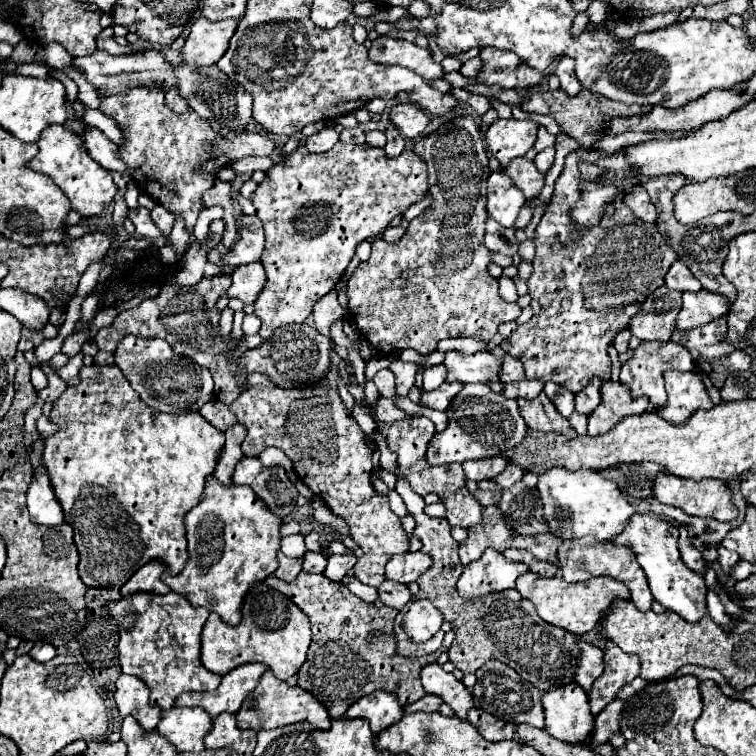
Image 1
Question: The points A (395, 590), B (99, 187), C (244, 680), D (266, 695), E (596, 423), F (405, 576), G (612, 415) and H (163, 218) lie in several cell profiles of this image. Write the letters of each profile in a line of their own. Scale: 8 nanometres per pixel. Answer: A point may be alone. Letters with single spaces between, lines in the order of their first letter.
A
B
C
D
E G
F
H

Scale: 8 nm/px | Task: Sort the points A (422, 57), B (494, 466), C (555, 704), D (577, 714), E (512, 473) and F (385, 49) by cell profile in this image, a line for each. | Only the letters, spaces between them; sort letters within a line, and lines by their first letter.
A F
B
C D
E

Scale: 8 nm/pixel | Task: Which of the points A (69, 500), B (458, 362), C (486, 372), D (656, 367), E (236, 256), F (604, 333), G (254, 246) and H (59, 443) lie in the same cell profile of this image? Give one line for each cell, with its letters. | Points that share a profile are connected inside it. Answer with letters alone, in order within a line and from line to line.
A H
B C
D
E G
F

